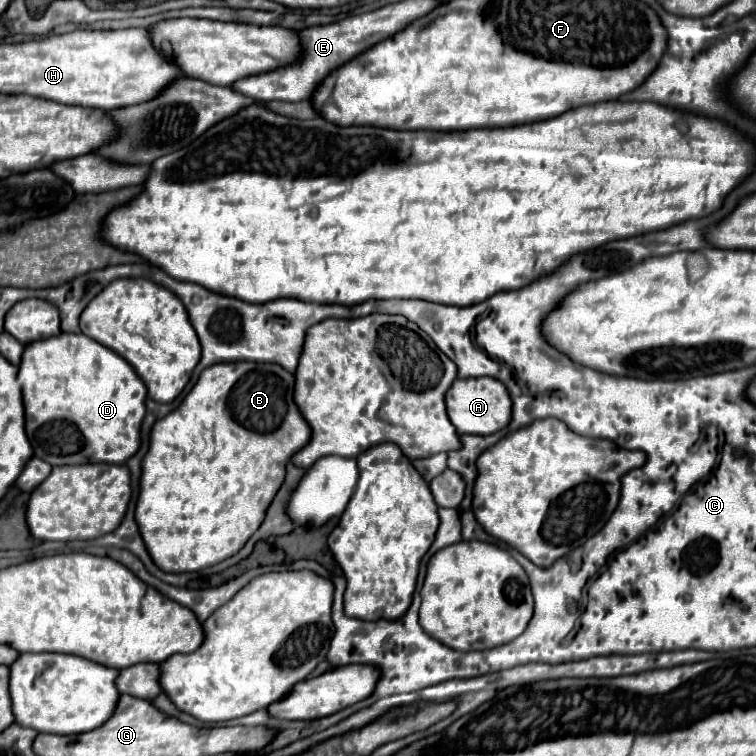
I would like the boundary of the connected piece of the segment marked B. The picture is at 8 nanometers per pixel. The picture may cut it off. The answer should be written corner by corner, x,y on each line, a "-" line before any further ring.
237,361
237,363
215,363
213,367
207,367
197,385
189,391
189,395
183,399
183,403
171,411
167,417
159,419
151,429
151,443
149,451
143,459
143,475
141,475
141,493
137,499
137,525
141,531
141,537
151,551
149,555
153,561
167,573
185,573
185,571
199,571
211,565
217,565
229,557
233,557
247,541
249,537
259,529
259,525
265,519
265,513
281,489
285,481
285,465
291,459
293,453
297,453
301,447
305,447
311,439
311,427
301,415
295,399
293,399
293,387
295,387
295,375
285,371
281,365
275,363
253,363
253,361

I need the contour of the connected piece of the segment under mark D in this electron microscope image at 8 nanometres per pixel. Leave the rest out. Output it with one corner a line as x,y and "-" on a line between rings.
61,333
57,337
33,341
25,345
19,365
19,383
23,389
25,429
35,457
57,467
81,463
125,463
137,453
141,445
147,387
133,367
109,347
83,333

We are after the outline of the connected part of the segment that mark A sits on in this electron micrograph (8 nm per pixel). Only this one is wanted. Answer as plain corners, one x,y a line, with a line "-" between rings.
477,377
477,379
455,379
445,395
447,415
455,425
457,433
473,433
473,435
491,435
501,431
511,421
511,397
507,387
493,377

